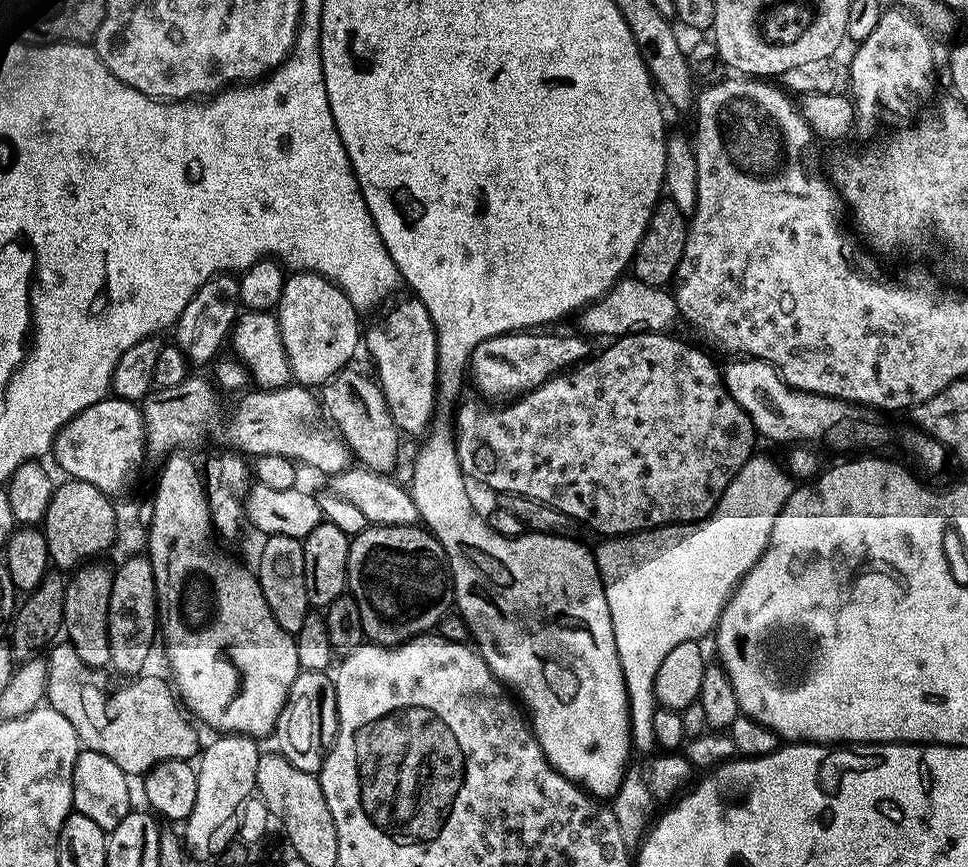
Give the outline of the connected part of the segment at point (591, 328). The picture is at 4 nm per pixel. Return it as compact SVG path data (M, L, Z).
M621 278L608 293L597 301L593 301L587 308L579 313L579 331L585 337L612 336L608 338L619 338L637 332L662 332L667 333L672 323L677 323L678 313L676 311L676 299L671 291L654 286L646 286L646 282L635 278Z

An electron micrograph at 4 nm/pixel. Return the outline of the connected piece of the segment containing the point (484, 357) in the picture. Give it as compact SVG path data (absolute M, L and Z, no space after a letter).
M519 332L486 338L474 349L470 357L470 380L476 383L480 392L485 392L494 399L510 400L525 392L532 391L539 385L574 364L589 356L591 341L583 335L558 336L543 332Z

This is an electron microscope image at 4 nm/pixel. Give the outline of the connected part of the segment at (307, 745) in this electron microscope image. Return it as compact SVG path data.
M303 670L294 678L294 686L290 686L288 704L284 715L278 718L274 733L275 747L278 752L298 770L319 773L320 767L336 741L338 730L338 702L336 701L336 685L327 671L305 672Z

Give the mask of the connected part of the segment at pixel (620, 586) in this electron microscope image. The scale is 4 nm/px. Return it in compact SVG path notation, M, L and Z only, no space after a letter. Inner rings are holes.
M753 458L744 463L744 468L738 470L738 474L728 483L728 490L720 495L720 502L706 520L697 520L694 524L665 524L659 528L650 528L643 532L621 536L619 538L608 538L603 542L604 545L594 552L594 563L598 566L600 577L604 583L606 590L606 602L610 606L610 618L614 626L614 642L618 646L618 658L622 666L622 674L626 682L626 690L628 691L628 709L632 718L632 738L637 749L653 747L654 741L654 714L658 711L656 695L654 694L654 678L656 671L662 667L662 658L666 658L666 654L670 654L670 650L674 650L674 646L678 646L682 642L690 642L691 640L699 641L700 636L704 636L707 632L711 633L715 629L716 621L720 618L720 612L724 609L724 605L728 603L728 598L732 594L732 589L739 585L751 568L756 565L758 558L768 548L768 539L774 530L774 522L778 518L778 514L786 506L787 500L792 497L794 491L794 477L783 463L775 464L772 460L759 460Z

